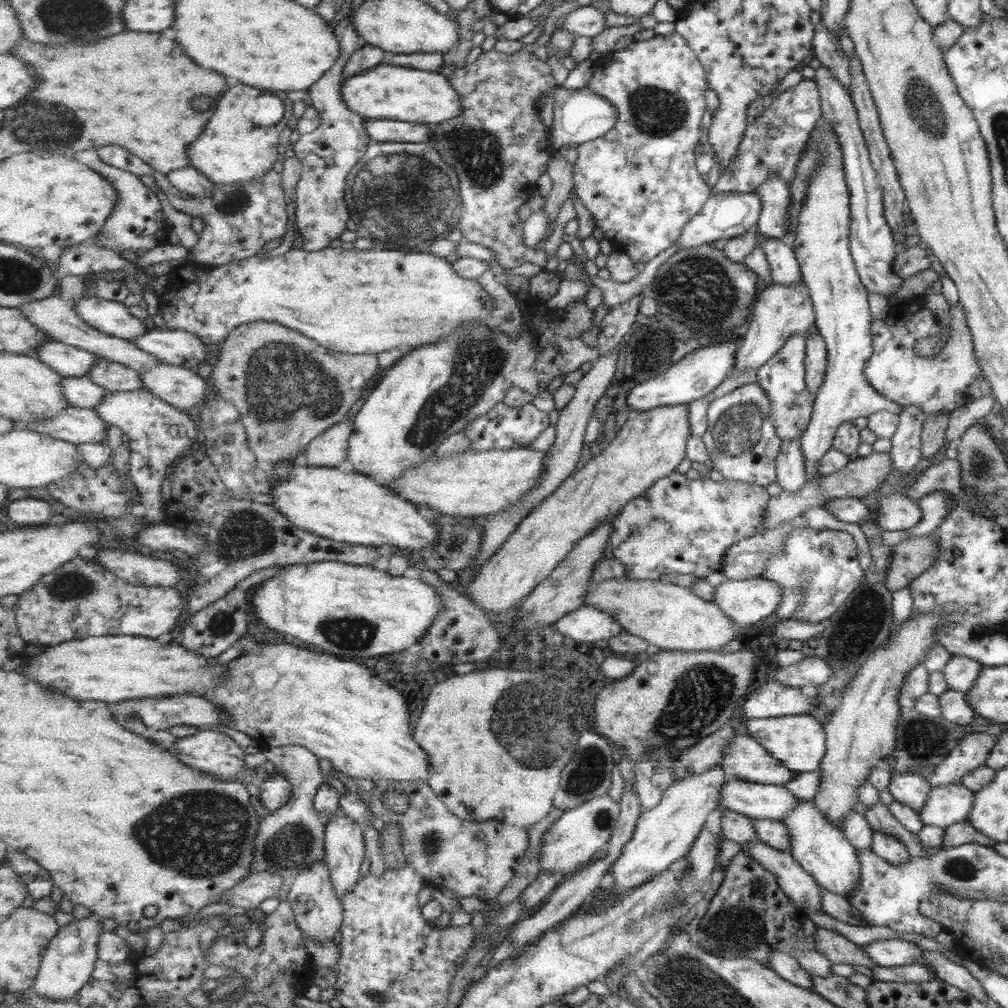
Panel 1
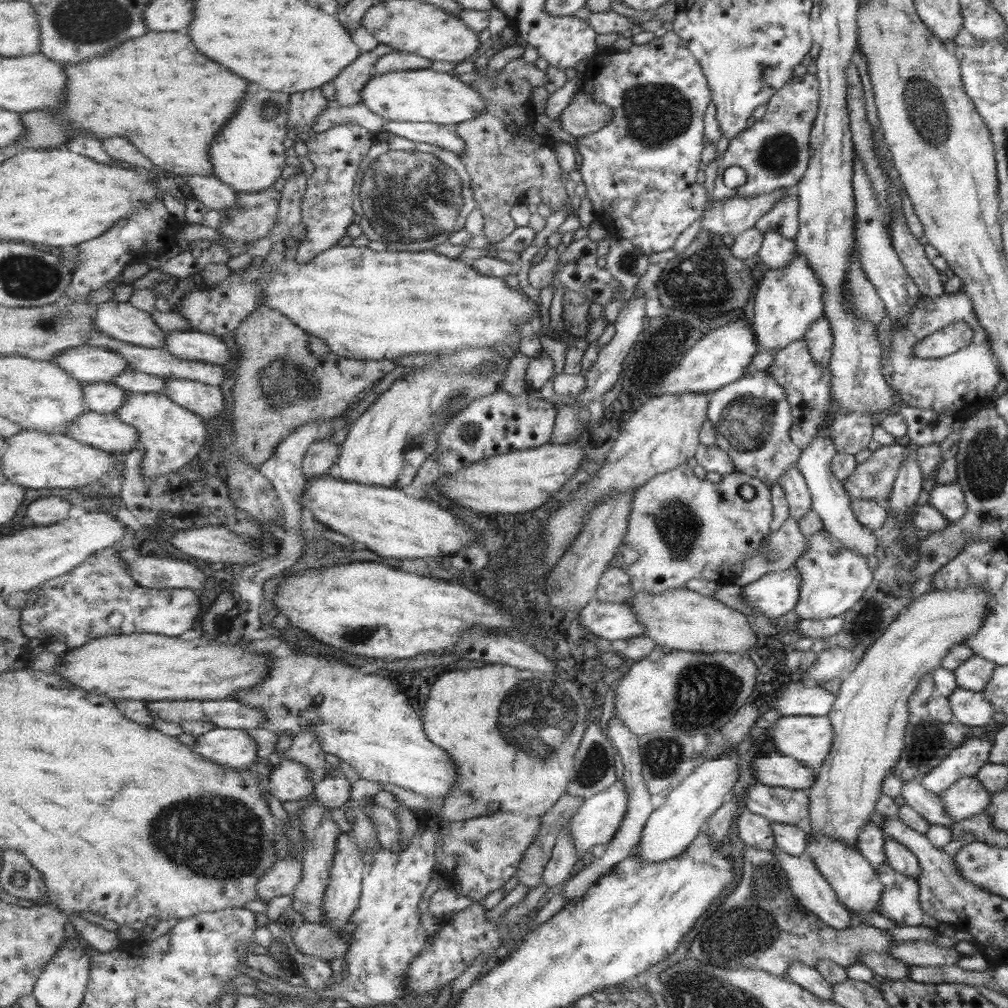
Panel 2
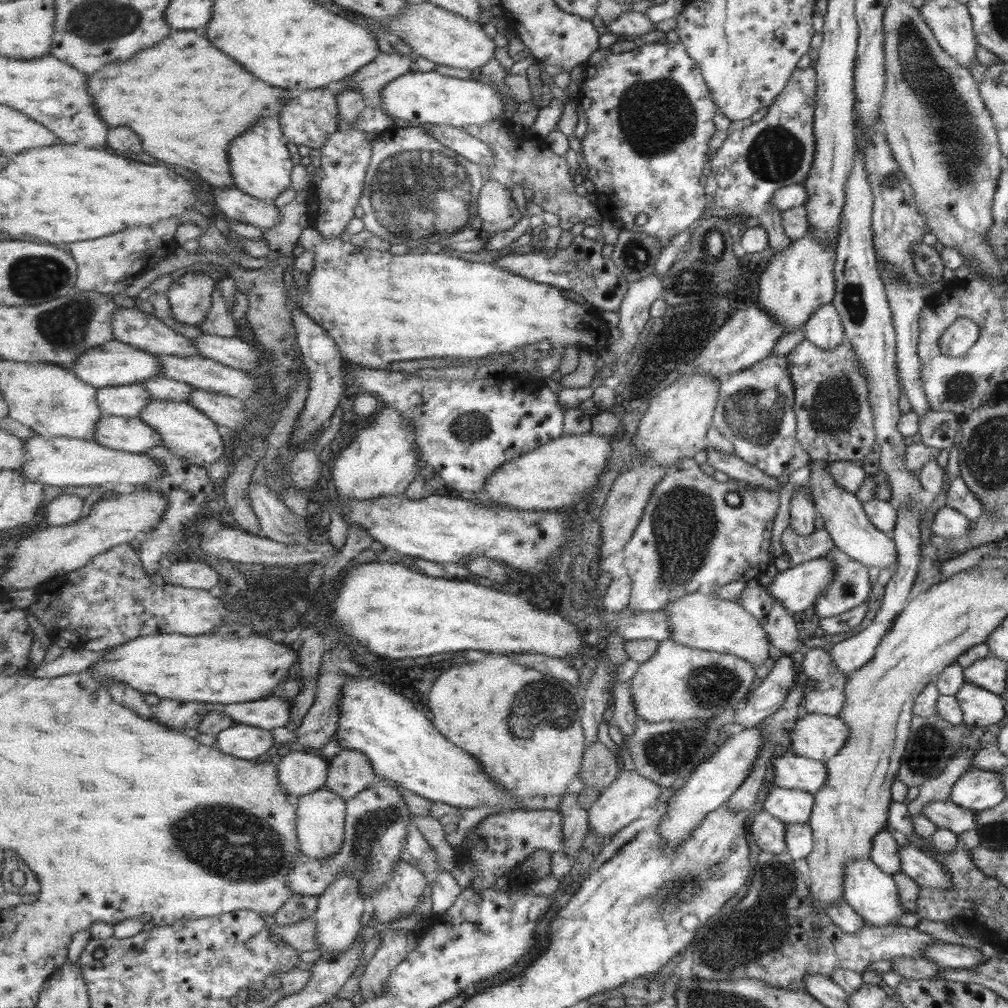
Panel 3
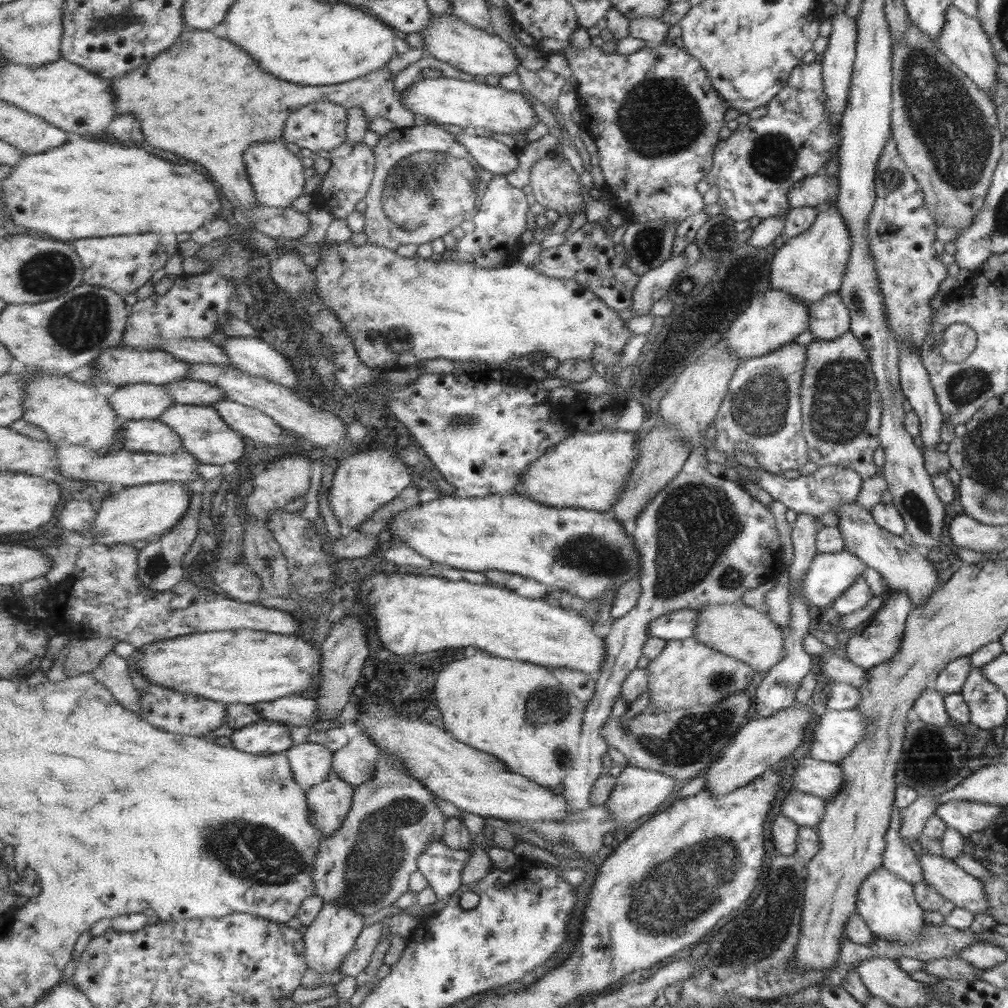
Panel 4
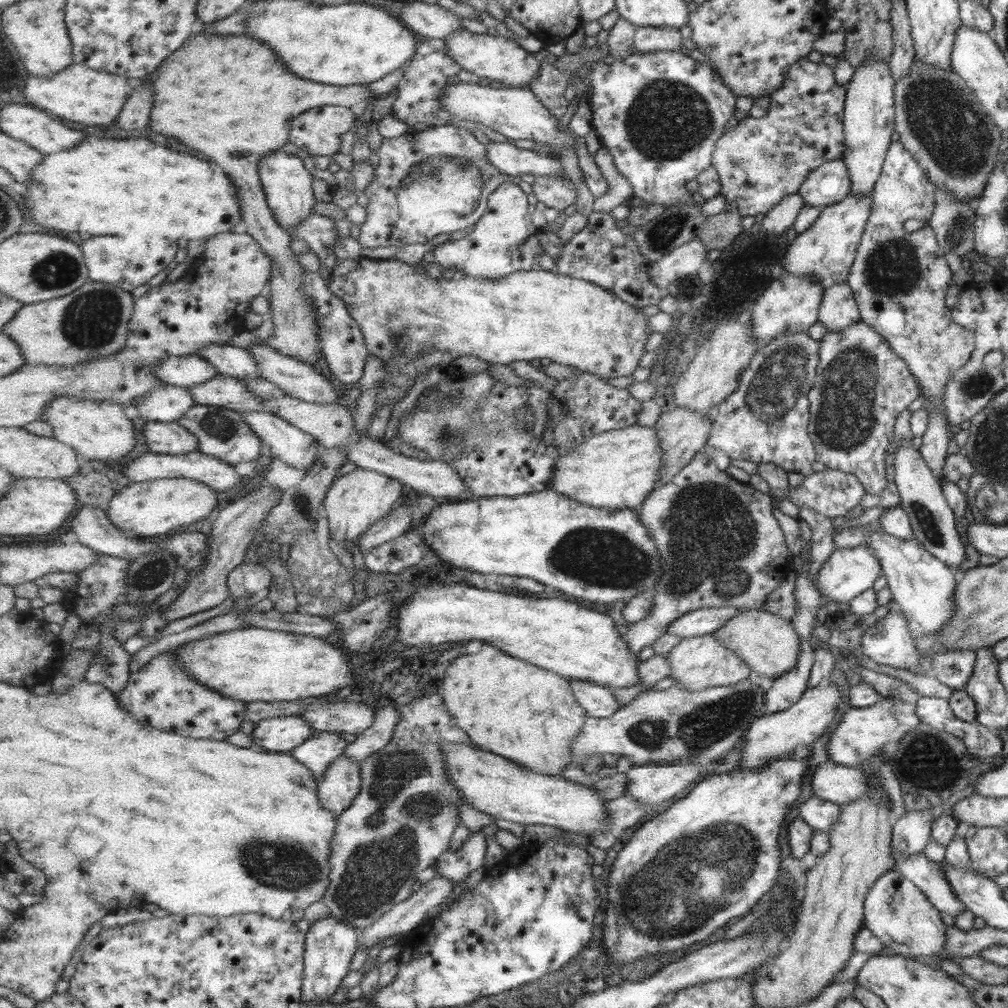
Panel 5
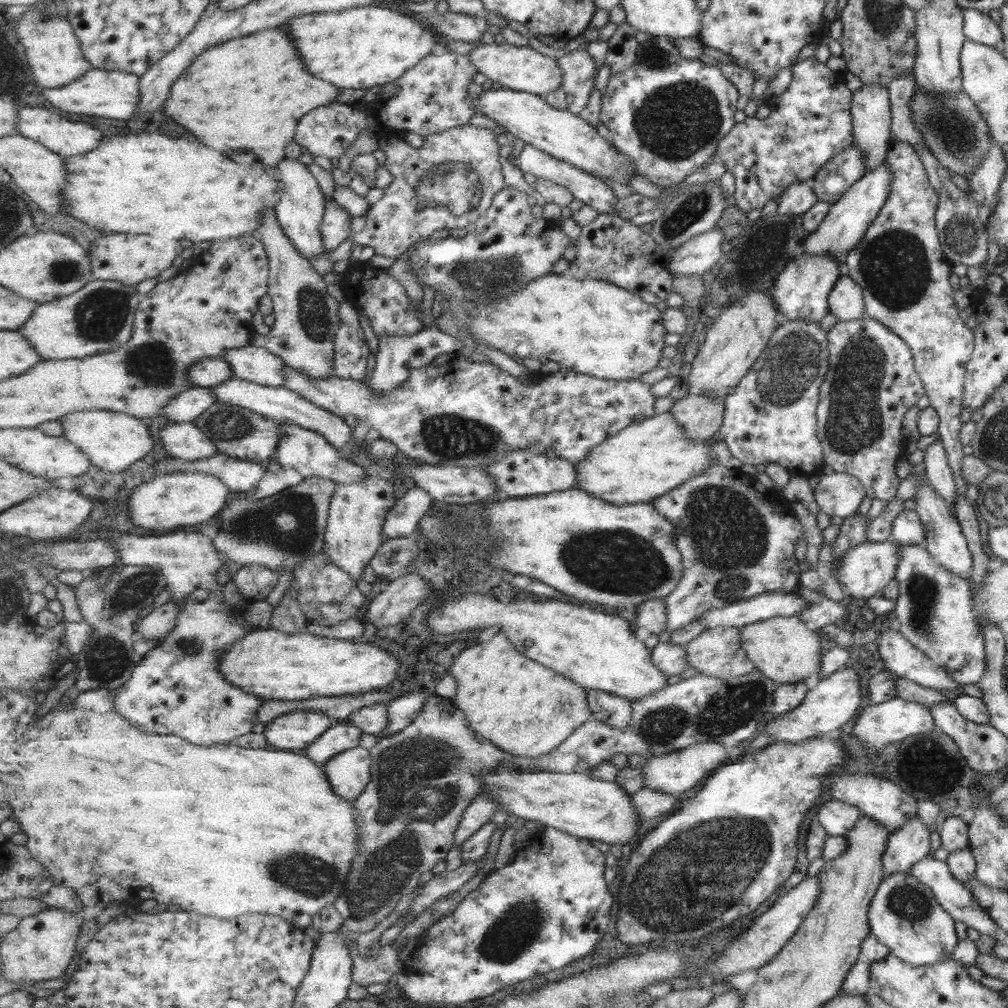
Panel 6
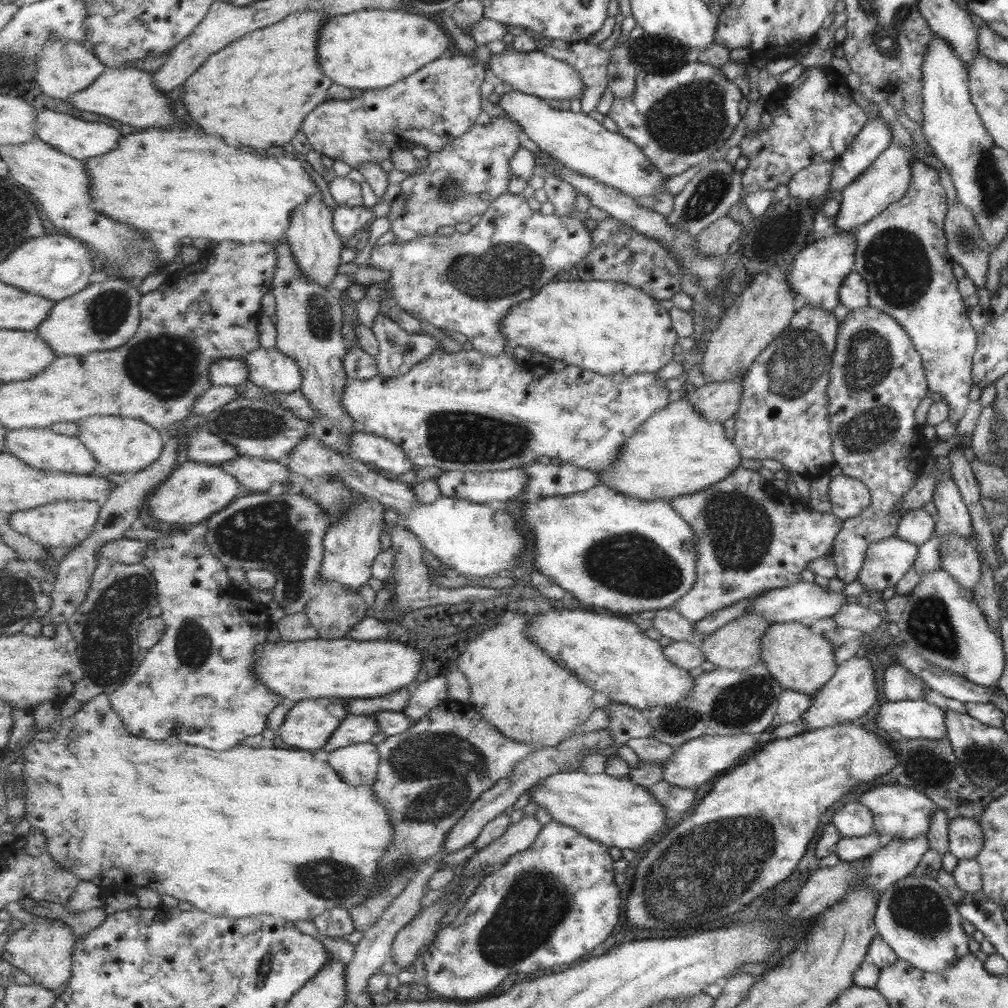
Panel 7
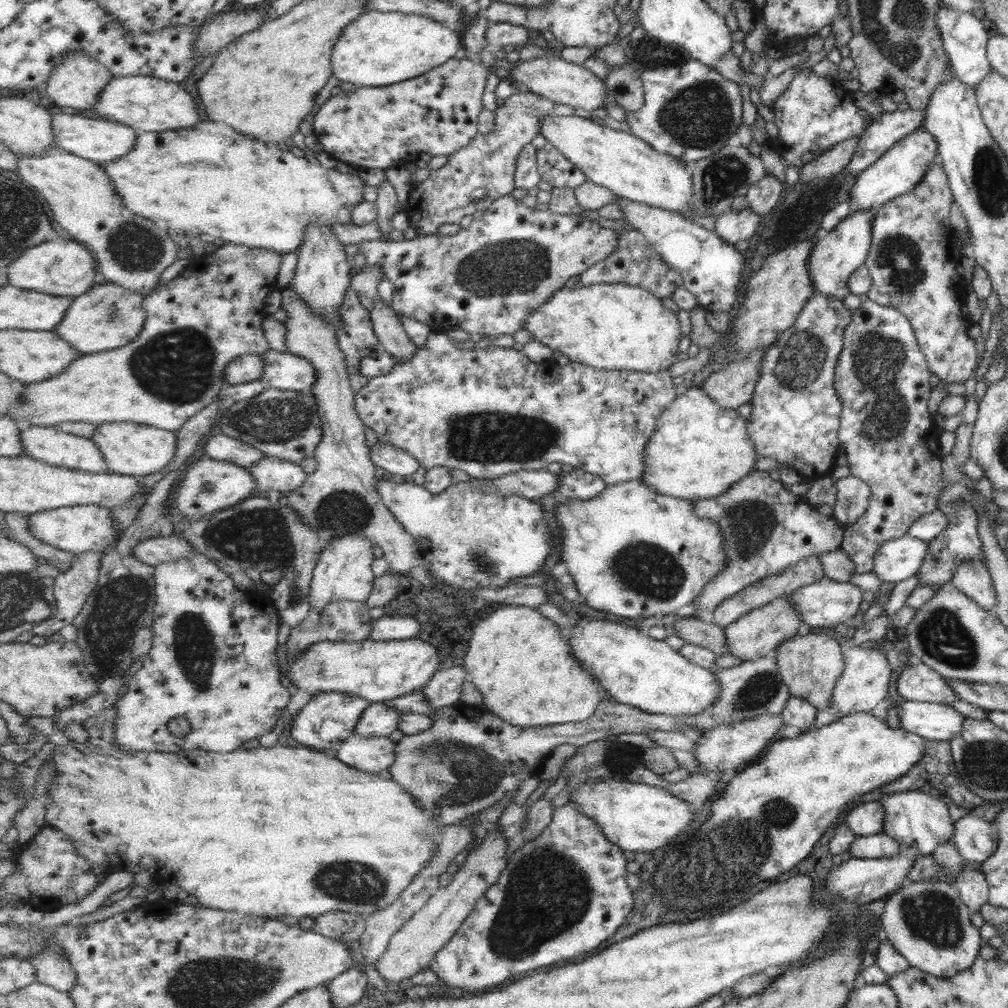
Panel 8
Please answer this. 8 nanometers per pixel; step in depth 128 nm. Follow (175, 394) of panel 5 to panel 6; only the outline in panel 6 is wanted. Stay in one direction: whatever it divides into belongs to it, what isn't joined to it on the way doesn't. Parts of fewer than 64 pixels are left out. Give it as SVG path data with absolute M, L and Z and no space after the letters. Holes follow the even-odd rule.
M193 387L171 399L164 408L164 416L173 423L193 423L202 412L218 403L210 388Z

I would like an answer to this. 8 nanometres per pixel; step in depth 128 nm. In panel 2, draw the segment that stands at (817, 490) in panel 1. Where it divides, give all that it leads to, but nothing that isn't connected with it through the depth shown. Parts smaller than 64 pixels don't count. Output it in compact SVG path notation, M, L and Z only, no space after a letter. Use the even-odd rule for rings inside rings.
M893 443L880 445L861 463L857 463L841 486L851 499L887 501L894 484L898 464L906 455L906 448Z

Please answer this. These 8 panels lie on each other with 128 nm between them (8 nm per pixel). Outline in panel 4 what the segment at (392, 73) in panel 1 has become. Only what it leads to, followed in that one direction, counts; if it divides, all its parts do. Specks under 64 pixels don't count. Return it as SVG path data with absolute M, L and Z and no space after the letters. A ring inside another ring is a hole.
M416 77L412 85L407 86L398 94L402 105L408 108L414 114L427 116L431 122L440 124L454 124L470 130L476 127L492 130L497 134L517 134L521 130L525 130L527 134L531 127L535 127L535 110L533 106L525 100L521 90L511 91L500 86L491 86L477 84L477 82L465 82L465 80L457 80L457 78L422 78Z

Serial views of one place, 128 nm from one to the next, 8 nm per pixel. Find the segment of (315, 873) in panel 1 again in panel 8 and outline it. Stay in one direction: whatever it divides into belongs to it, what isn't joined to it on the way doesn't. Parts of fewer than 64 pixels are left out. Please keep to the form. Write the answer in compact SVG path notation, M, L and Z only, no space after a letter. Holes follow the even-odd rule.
M353 734L338 745L336 757L355 769L375 774L382 773L397 762L397 743L387 739L387 736Z

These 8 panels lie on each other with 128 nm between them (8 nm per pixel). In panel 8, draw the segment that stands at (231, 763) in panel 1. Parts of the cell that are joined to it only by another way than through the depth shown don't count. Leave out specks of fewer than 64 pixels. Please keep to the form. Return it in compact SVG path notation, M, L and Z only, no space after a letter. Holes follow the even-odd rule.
M322 692L311 696L301 711L293 718L290 736L302 744L315 750L336 748L354 734L356 726L363 718L363 712L371 704L364 697L348 692Z

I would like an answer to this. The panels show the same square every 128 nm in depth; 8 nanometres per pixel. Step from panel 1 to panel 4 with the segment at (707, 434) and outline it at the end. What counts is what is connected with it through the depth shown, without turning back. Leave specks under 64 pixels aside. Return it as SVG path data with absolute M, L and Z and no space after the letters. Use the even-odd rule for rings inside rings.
M790 341L771 352L766 352L763 356L755 356L741 362L736 368L736 372L732 374L731 382L728 384L728 392L721 399L720 408L712 421L716 430L713 447L707 441L704 441L703 446L721 451L728 458L731 458L731 454L737 450L749 452L763 468L776 475L781 475L784 470L799 471L801 466L808 461L806 442L801 432L799 400L805 351L805 347Z

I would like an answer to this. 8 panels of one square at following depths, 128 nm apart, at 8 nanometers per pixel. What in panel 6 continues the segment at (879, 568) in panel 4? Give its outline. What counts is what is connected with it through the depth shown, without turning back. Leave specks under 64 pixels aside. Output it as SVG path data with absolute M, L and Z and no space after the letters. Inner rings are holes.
M901 545L901 560L897 564L892 580L897 583L898 595L893 599L895 628L918 651L921 651L931 662L943 667L945 672L956 677L957 684L976 683L985 670L984 644L982 628L975 621L972 611L969 580L962 579L947 569L942 568L923 547Z

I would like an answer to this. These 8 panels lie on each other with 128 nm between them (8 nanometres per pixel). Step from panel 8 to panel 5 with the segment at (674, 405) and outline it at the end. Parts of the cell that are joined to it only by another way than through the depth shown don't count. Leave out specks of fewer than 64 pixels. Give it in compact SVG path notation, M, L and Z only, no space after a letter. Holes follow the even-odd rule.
M635 424L592 436L574 451L558 456L551 489L594 508L639 508L661 485L660 470L666 461L661 443L656 425Z

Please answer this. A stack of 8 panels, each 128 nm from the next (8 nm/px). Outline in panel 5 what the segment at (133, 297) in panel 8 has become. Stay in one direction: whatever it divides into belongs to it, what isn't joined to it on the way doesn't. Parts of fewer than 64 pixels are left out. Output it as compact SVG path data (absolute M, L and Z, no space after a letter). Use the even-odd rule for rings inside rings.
M89 281L67 296L25 305L2 331L24 349L27 363L73 367L123 350L135 304L131 292L116 285Z

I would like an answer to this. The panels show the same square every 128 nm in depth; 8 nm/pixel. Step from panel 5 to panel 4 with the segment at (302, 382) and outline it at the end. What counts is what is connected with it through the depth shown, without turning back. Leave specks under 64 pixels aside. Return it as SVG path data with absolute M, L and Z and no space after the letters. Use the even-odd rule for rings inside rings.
M228 337L222 343L225 352L228 352L233 367L241 369L253 376L262 376L267 380L277 381L289 388L295 388L299 384L299 376L293 371L291 362L273 345L262 341L257 337Z

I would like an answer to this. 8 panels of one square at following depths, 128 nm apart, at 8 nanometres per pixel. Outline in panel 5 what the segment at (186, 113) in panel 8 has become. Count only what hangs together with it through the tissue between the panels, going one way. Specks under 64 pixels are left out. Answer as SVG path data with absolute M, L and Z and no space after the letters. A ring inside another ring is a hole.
M74 64L65 71L48 77L28 75L22 90L26 104L43 109L53 117L72 120L87 126L107 125L115 122L124 104L135 89L135 81L127 77L100 72L87 65Z

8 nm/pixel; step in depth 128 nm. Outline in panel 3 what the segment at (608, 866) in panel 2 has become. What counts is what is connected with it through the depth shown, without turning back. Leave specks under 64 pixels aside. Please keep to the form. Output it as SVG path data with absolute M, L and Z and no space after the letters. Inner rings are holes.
M630 680L615 686L614 706L612 722L618 726L623 736L631 736L636 731L640 716L636 711Z

